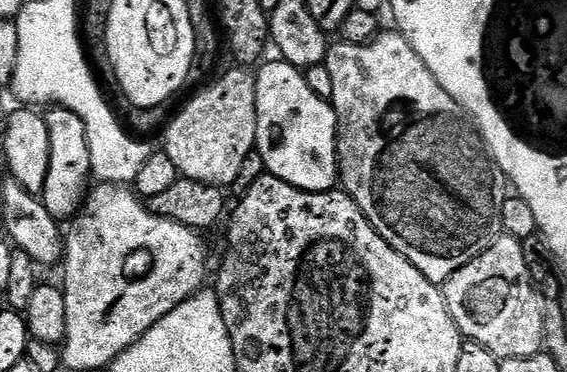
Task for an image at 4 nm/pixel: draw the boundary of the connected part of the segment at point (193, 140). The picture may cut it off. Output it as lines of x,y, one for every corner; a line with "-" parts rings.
247,69
235,70
239,71
227,71
212,87
204,86
195,93
200,95
193,96
180,111
178,108
177,114
165,128
162,150
173,160
173,165
177,165
184,179
230,188
241,173
245,157
256,150
255,75

